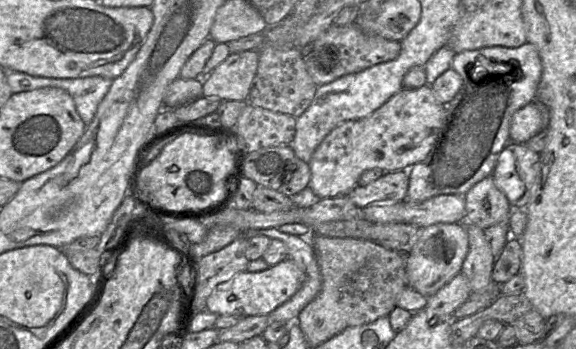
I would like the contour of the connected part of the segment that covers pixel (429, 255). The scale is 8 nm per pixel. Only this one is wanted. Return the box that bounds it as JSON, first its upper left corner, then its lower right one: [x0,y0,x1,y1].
[405,223,469,297]

